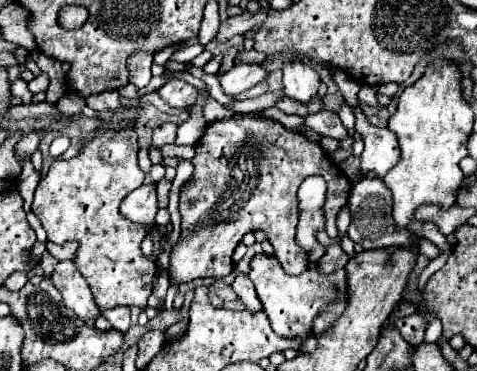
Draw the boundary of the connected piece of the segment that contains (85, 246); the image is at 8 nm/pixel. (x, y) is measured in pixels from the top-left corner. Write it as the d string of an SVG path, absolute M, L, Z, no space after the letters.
M127 108L119 112L99 112L99 118L109 120L109 128L85 144L79 156L53 162L47 176L39 182L33 200L33 214L41 220L51 242L79 242L73 262L79 272L85 272L85 280L89 282L93 298L101 310L115 306L145 308L147 298L151 296L155 258L161 252L161 234L153 228L155 252L151 258L145 258L141 254L141 240L145 238L147 228L129 222L119 212L125 194L139 188L145 178L137 166L137 134L123 124L125 120L131 122L133 116L135 112Z

